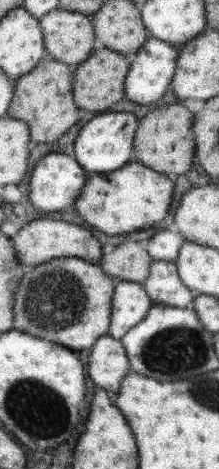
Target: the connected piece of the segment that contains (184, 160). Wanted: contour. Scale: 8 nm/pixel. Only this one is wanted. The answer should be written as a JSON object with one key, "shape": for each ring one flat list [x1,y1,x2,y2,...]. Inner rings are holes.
{"shape":[[165,105,161,109,149,111,141,121,135,131,133,139,133,149,137,155,137,162,152,171,159,171,164,175,175,173,183,175,185,171,190,171,191,161,193,161,193,134,191,112,179,105]]}

